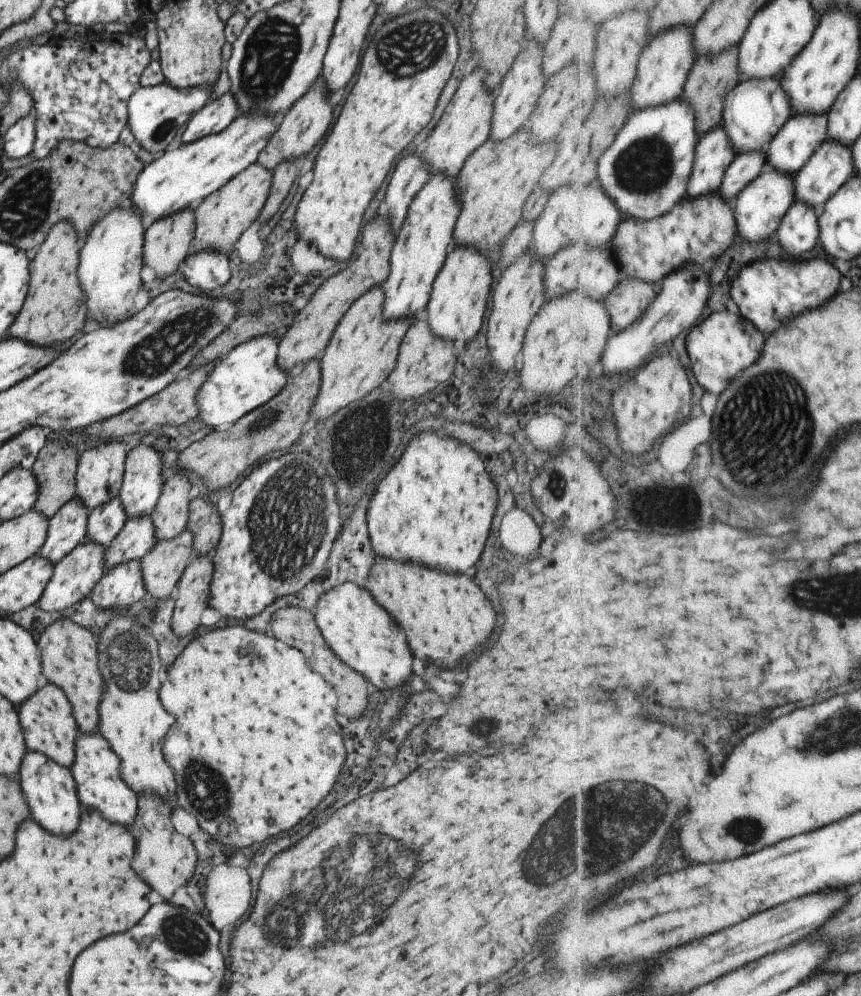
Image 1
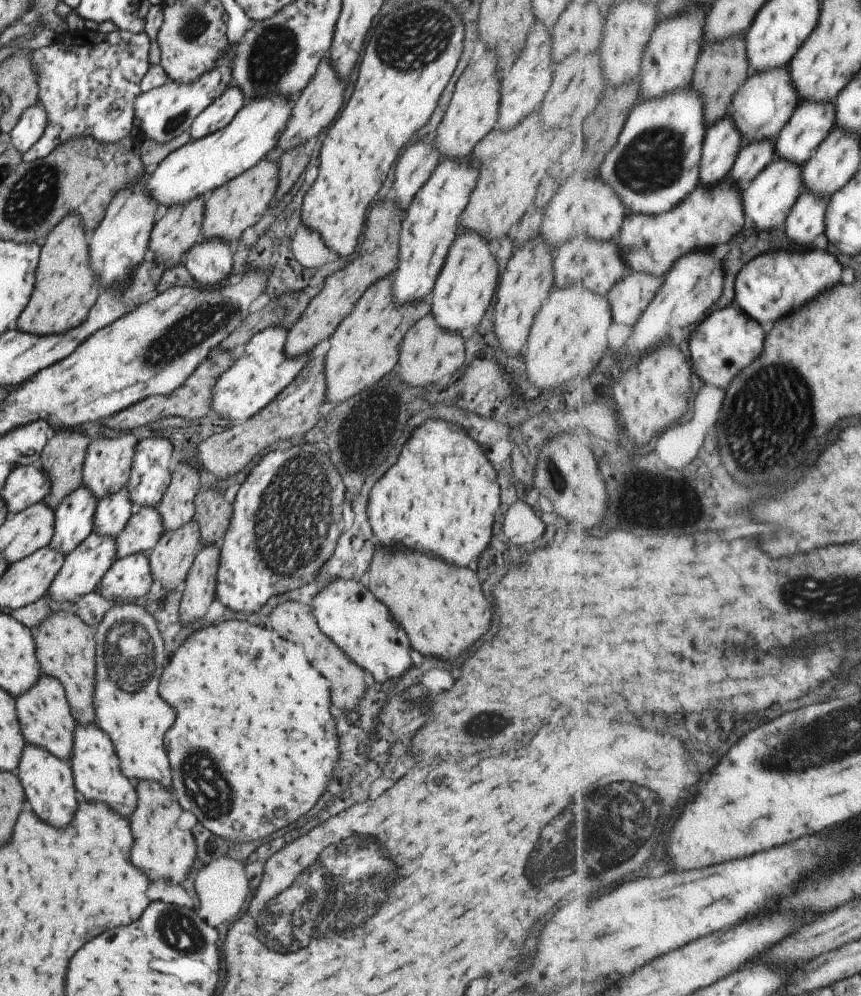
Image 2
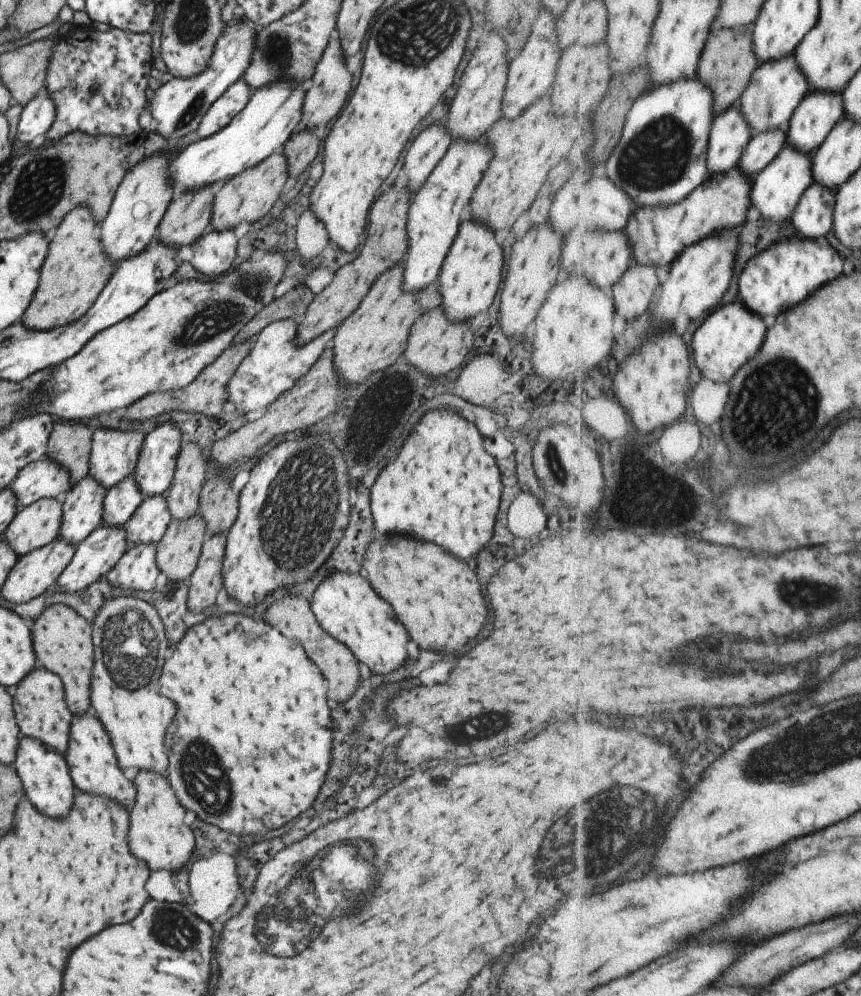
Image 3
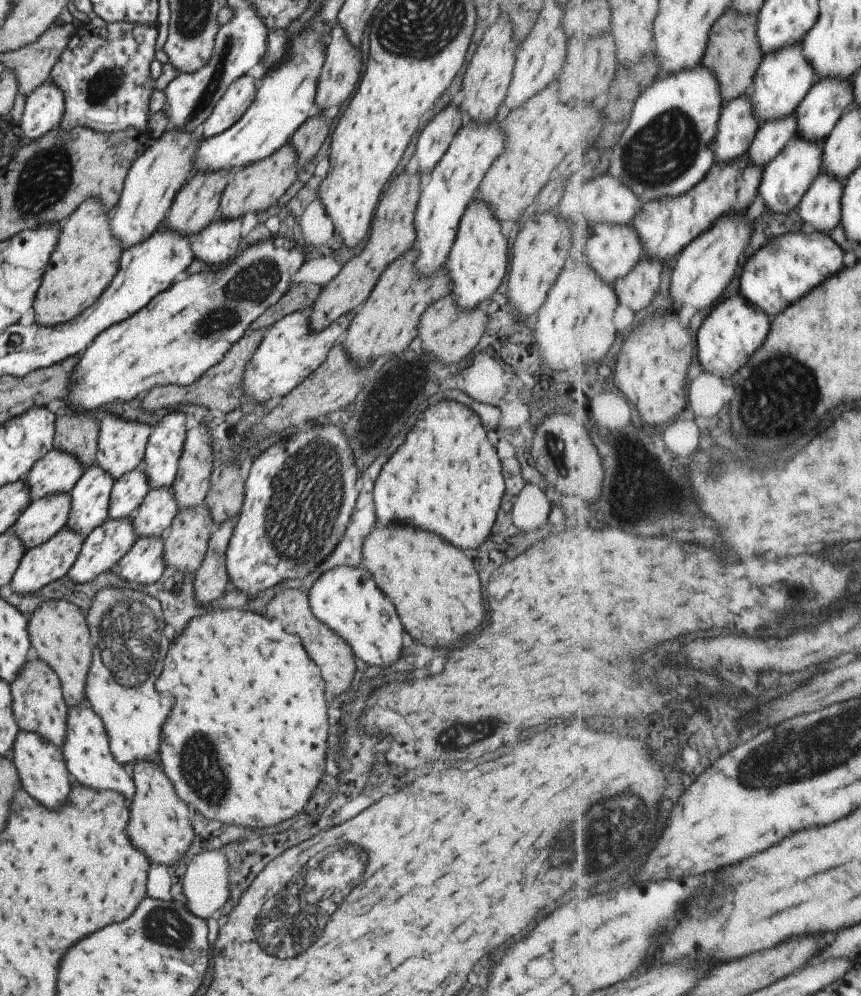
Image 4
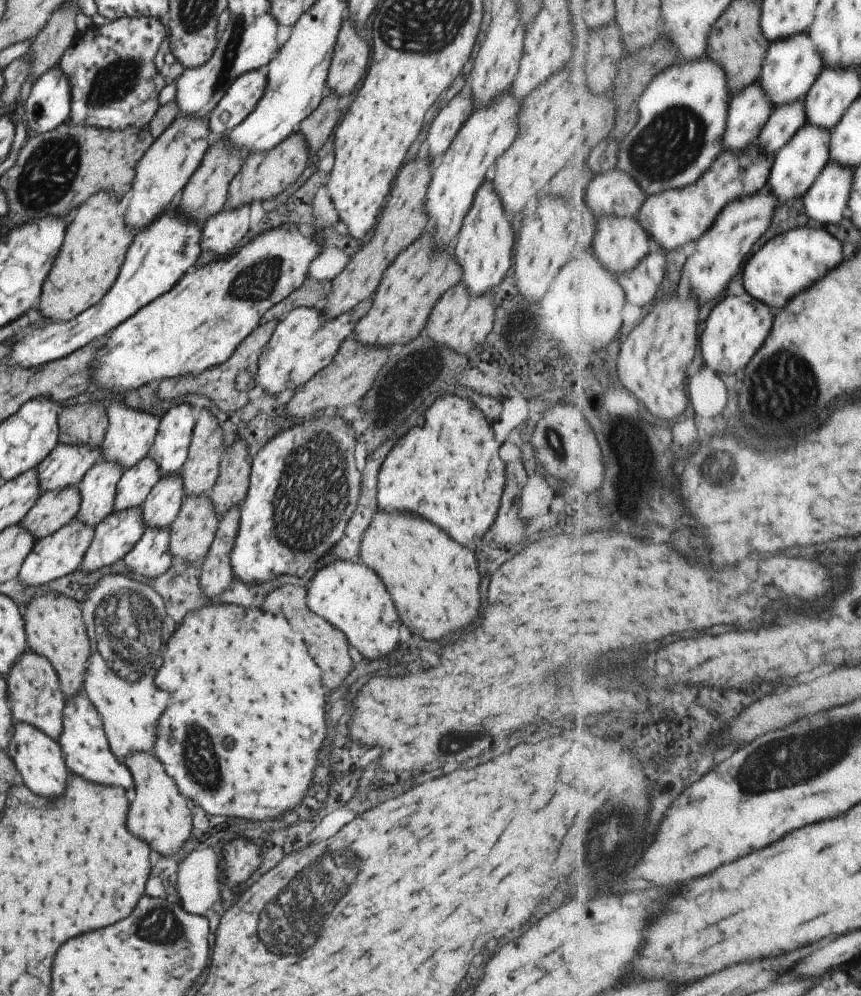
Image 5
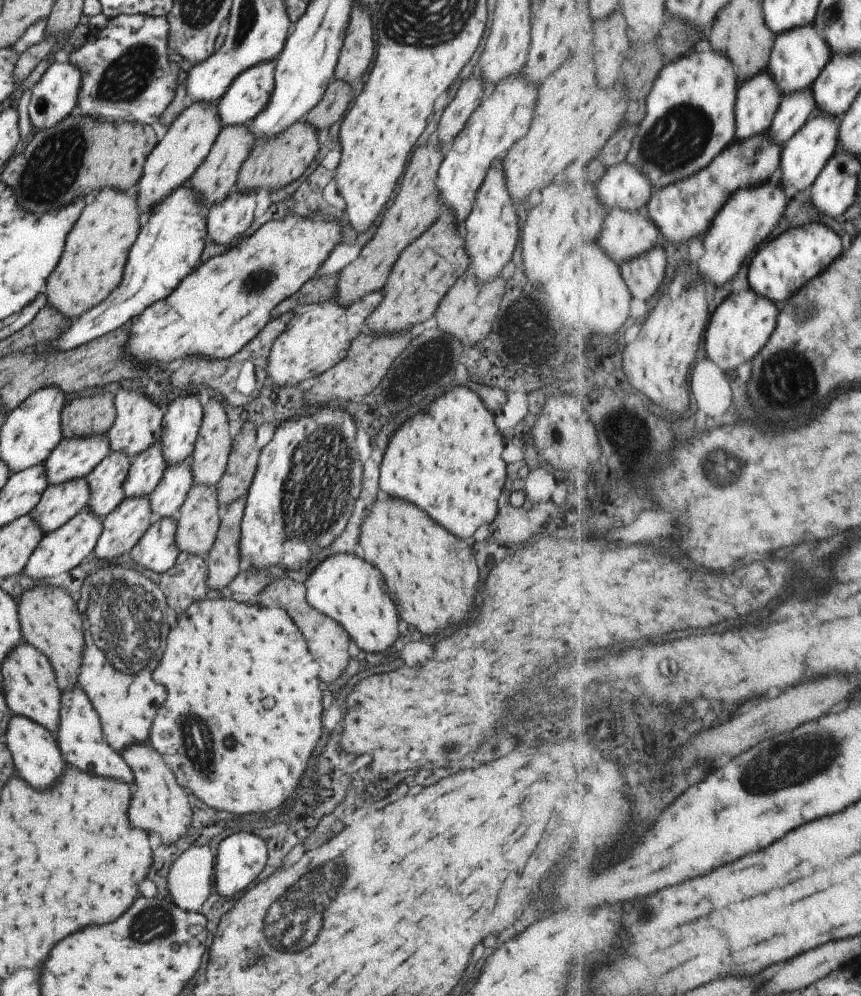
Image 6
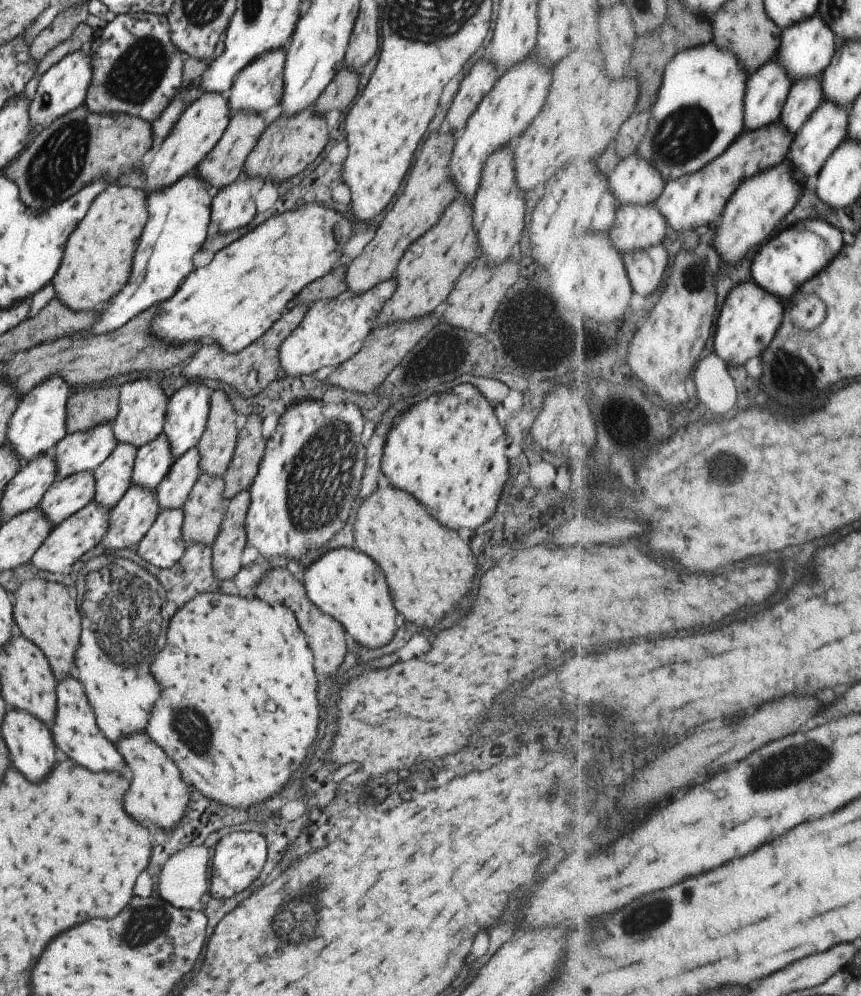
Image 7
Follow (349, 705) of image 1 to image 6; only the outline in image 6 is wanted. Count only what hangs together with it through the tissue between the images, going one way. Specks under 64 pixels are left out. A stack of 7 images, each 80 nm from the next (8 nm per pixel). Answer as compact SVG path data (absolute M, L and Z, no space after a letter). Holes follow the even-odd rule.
M274 578L271 584L267 584L257 598L263 606L271 606L271 608L283 608L289 618L295 622L295 626L299 628L299 632L303 634L311 656L315 658L315 662L319 664L319 680L323 682L333 682L343 668L349 662L349 654L347 654L347 644L349 644L348 634L343 630L339 623L336 623L331 618L319 614L318 610L313 610L306 601L306 590L304 583L295 582L292 578Z

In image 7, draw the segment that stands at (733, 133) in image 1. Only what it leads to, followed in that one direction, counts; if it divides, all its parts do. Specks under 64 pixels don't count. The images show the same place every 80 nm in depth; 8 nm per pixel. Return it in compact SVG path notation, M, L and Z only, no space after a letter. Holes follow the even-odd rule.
M819 14L785 29L781 39L782 45L778 50L778 60L786 68L793 82L799 79L810 79L824 73L840 45L833 27L829 26Z

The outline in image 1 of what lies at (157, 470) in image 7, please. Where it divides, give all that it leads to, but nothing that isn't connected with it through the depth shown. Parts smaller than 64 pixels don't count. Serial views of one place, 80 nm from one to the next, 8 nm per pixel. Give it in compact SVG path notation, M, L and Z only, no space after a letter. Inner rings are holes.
M117 497L88 512L86 518L86 538L100 544L105 550L115 535L121 530L128 516Z

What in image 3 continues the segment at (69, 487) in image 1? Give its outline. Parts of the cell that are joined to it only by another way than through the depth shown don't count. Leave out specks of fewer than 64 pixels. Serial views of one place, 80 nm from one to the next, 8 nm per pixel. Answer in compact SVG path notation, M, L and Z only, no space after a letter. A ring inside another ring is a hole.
M53 420L45 457L61 465L69 474L71 486L88 474L88 460L94 431L81 421Z

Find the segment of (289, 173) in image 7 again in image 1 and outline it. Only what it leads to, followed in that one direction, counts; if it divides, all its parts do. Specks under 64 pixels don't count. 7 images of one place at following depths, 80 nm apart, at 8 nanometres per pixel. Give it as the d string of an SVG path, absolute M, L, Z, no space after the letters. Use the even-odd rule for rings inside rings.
M253 163L203 198L199 206L194 208L195 230L191 252L219 251L225 256L229 255L243 229L257 220L271 183L272 171Z

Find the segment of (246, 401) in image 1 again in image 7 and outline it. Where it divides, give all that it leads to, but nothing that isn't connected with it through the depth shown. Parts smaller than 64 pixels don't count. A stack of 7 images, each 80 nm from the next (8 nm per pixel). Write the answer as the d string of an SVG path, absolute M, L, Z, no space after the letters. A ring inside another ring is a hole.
M393 276L357 296L344 295L333 300L311 303L299 325L295 326L287 338L283 338L283 342L279 342L277 358L280 372L291 378L299 378L352 358L359 346L363 345L367 334L377 325L375 316L389 300L395 286L396 277Z

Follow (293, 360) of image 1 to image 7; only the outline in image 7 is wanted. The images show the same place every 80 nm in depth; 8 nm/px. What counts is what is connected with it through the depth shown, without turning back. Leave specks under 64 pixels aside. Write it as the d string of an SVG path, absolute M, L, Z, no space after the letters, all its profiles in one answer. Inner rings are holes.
M436 131L425 138L421 150L415 154L415 162L405 174L403 192L397 196L393 206L387 209L373 238L365 244L361 254L346 265L346 295L363 294L379 282L393 277L403 252L438 221L442 211L458 195L455 186L447 178L447 162L451 158L453 142L455 139L451 132Z

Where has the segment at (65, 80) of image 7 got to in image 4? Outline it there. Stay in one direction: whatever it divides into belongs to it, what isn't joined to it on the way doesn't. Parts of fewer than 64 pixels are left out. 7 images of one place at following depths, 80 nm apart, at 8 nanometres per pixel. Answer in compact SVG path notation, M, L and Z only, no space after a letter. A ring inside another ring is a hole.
M49 79L39 83L27 96L16 132L23 141L42 137L57 127L64 111L62 90Z

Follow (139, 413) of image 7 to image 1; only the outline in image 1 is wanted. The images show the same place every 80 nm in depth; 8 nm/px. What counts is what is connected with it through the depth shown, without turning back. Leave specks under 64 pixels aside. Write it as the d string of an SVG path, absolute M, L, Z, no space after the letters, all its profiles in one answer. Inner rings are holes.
M103 441L99 445L79 454L75 473L75 497L79 497L86 511L118 496L127 452L125 443Z

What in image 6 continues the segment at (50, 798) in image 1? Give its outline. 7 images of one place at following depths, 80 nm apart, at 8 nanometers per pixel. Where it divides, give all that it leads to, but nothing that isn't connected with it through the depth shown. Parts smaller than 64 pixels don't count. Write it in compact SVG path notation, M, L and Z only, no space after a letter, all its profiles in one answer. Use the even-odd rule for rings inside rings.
M11 715L2 741L11 754L14 770L17 770L17 774L31 788L45 790L47 786L51 786L59 778L59 774L65 766L65 761L61 756L54 735L39 723L21 716Z

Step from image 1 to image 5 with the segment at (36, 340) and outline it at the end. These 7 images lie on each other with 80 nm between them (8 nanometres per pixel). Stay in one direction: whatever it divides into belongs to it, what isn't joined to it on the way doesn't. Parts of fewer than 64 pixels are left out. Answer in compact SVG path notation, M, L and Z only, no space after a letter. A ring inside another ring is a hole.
M99 191L73 210L62 245L41 287L37 308L41 316L51 322L72 319L98 303L109 290L135 233L124 225L124 214L119 209L119 198Z

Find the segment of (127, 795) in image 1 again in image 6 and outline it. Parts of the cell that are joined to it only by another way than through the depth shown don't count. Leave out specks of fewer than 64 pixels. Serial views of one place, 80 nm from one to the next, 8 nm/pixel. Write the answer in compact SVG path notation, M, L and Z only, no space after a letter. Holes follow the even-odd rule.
M79 684L71 685L70 689L60 691L58 713L58 723L53 735L63 760L67 760L71 766L77 766L79 770L87 774L91 774L91 764L93 764L93 774L119 778L123 782L129 782L128 786L131 786L131 769L125 764L121 754L107 744L100 729L97 713Z

